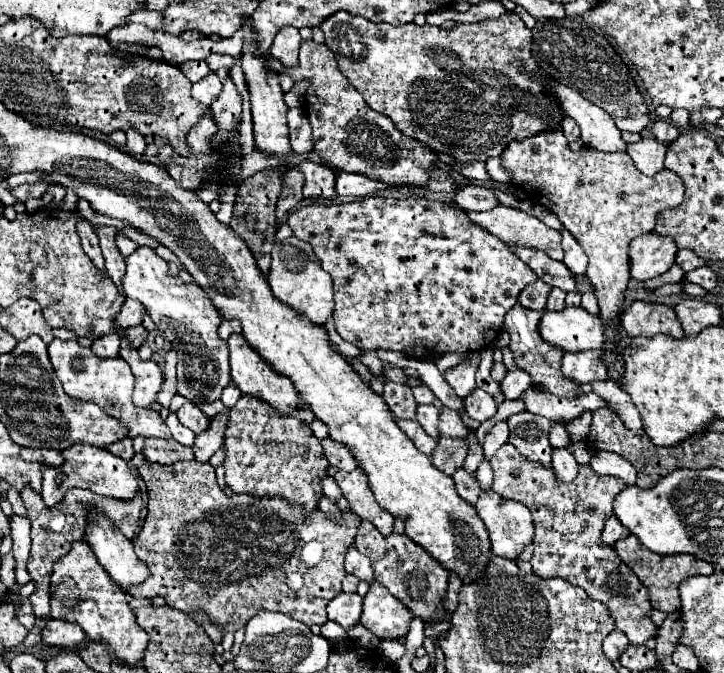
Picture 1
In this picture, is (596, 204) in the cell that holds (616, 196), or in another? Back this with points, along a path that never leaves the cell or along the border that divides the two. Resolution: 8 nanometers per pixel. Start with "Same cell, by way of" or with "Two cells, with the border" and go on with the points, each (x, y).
Same cell, by way of (599, 199)

